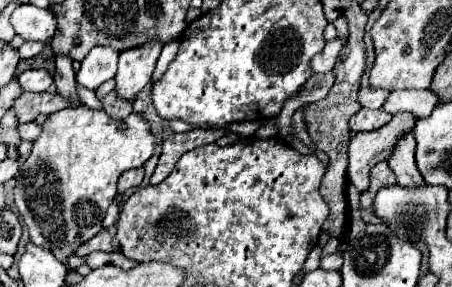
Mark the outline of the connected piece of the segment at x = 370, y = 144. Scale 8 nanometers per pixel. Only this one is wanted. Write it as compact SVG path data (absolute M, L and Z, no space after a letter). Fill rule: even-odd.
M396 114L386 126L376 132L358 132L348 142L348 180L362 192L368 188L370 168L386 160L396 138L414 128L414 118L410 114Z

